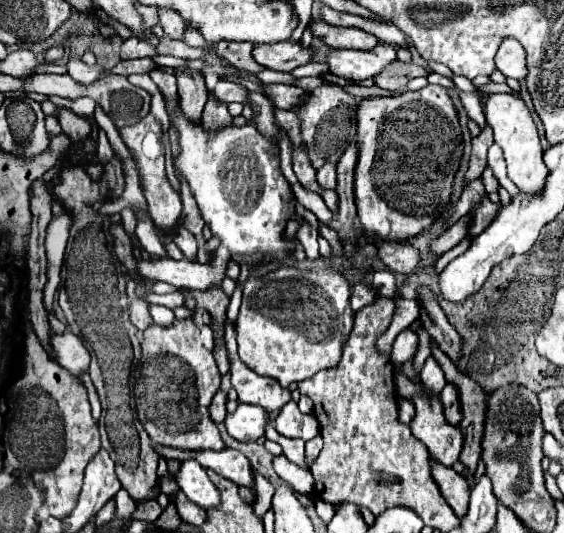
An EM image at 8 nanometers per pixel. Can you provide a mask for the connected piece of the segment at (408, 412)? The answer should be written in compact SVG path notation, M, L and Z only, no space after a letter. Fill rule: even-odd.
M398 398L398 420L402 424L410 424L416 416L416 410L414 410L414 404L412 400L406 400L406 398Z

